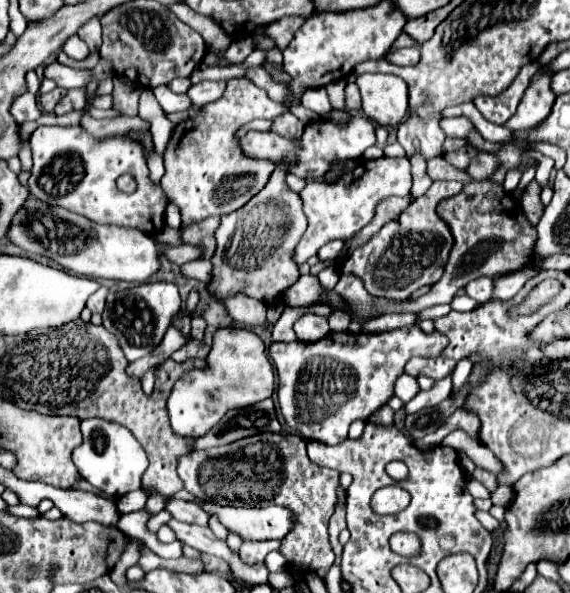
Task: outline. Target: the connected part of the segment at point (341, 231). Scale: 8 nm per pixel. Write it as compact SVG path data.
M377 158L367 164L359 164L355 170L343 174L337 182L327 184L323 180L309 182L303 192L303 210L307 214L309 226L295 250L295 258L301 258L305 264L311 256L319 252L331 240L347 242L363 226L367 226L375 216L375 206L391 196L409 196L411 194L411 164L407 158Z

